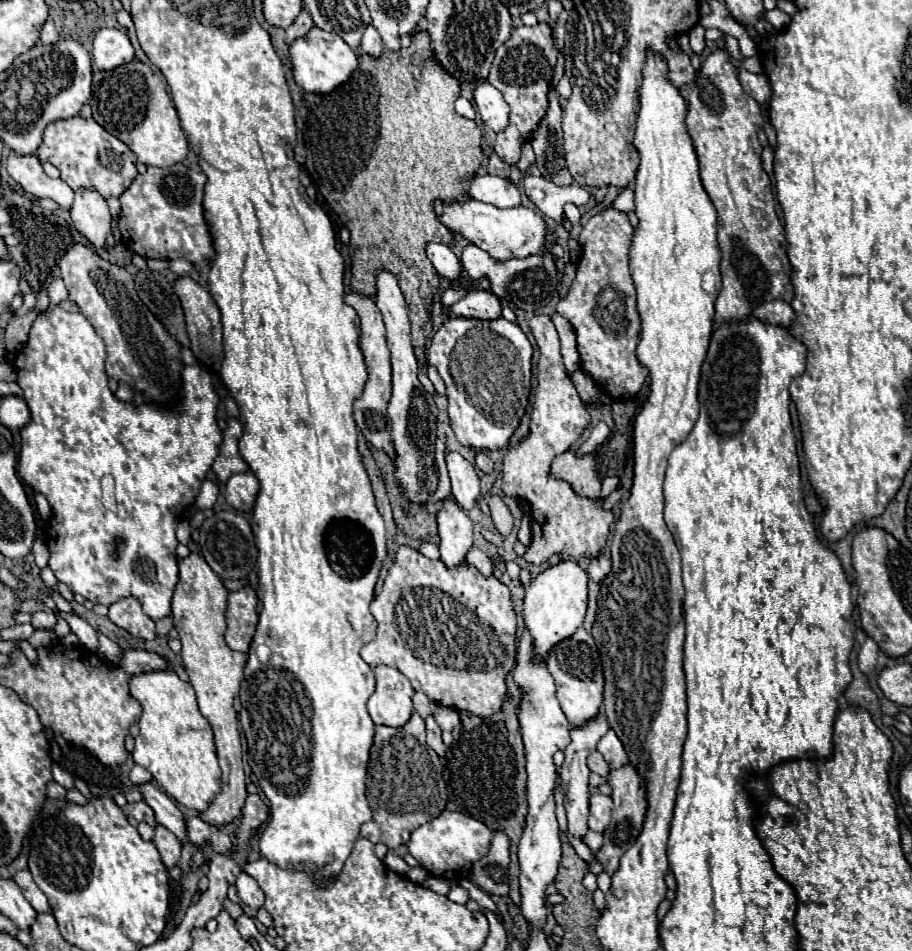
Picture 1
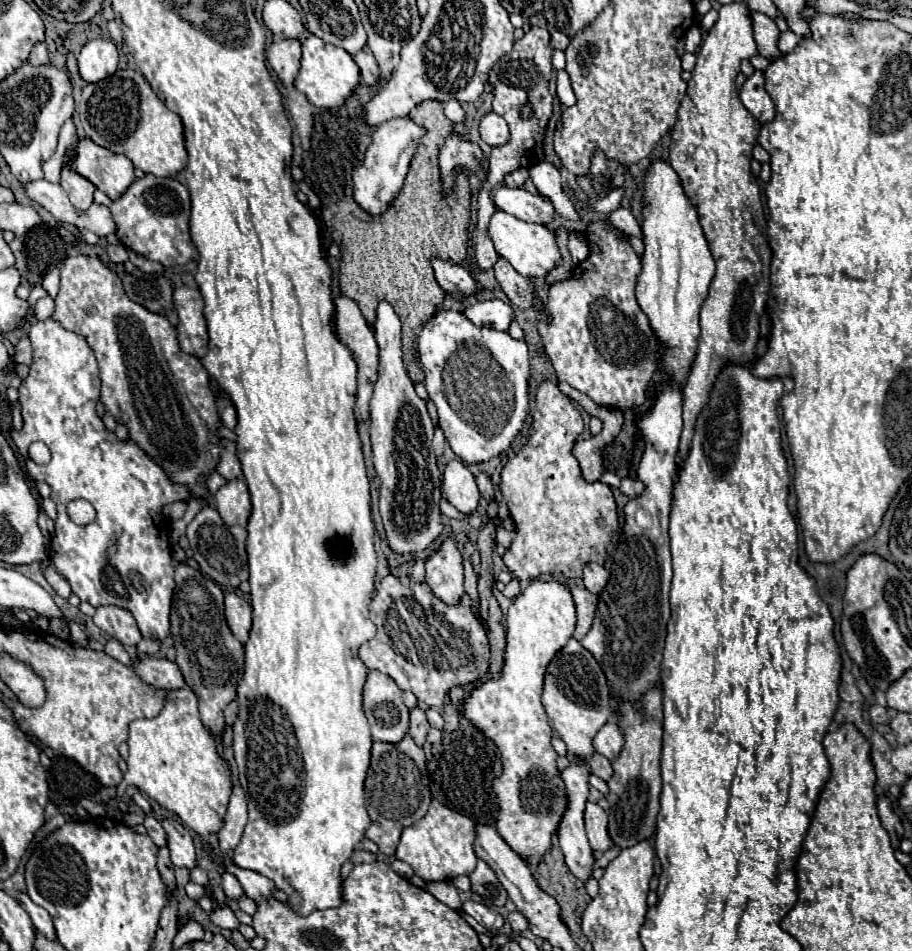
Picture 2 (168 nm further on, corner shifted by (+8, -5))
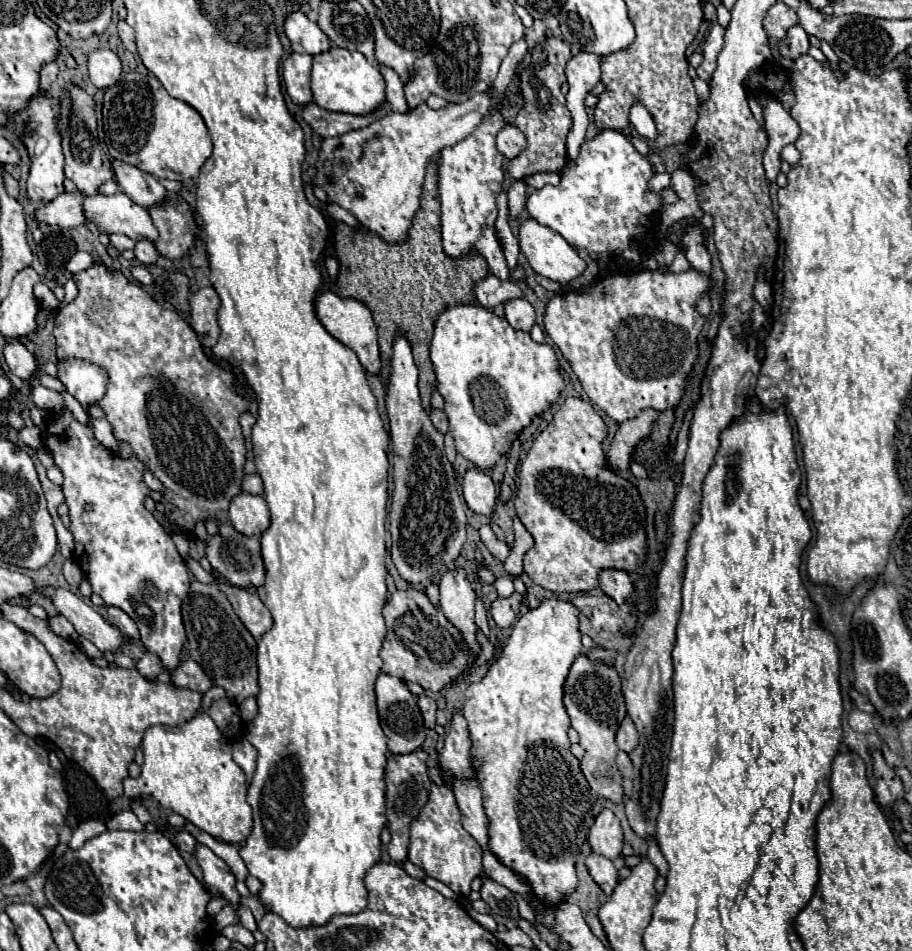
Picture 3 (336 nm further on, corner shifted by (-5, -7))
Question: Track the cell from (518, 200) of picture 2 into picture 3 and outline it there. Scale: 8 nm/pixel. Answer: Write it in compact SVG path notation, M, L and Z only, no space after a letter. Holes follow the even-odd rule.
M602 130L580 146L574 166L564 166L558 186L534 190L526 200L528 214L560 232L572 246L586 250L592 260L616 256L622 250L654 250L654 218L662 204L674 204L678 194L672 188L652 192L648 180L654 176L654 164L636 152L630 140L616 130Z

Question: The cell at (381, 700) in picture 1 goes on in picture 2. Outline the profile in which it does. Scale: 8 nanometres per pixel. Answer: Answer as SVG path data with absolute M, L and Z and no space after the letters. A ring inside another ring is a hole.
M383 672L367 674L363 710L371 724L373 740L399 742L409 728L409 710L403 704L403 690Z

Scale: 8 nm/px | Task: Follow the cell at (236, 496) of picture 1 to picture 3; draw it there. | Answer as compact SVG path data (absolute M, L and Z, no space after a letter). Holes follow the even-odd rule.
M242 492L232 500L230 524L244 536L260 536L270 526L270 510L262 496Z

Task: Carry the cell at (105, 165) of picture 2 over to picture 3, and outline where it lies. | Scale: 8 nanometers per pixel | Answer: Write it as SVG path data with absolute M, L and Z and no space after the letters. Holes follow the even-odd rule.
M114 160L112 168L122 192L132 198L138 206L154 208L166 200L168 192L154 176L144 174L142 170L136 170L136 166L128 166L120 160Z

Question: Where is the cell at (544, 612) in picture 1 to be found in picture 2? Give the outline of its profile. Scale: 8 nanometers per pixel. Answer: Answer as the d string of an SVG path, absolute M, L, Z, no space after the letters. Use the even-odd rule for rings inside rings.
M533 580L511 604L507 612L507 646L505 646L505 664L503 674L497 680L483 682L479 688L471 692L465 702L465 716L483 730L491 740L497 742L497 748L503 756L503 776L495 780L495 796L499 800L499 820L497 832L503 840L523 858L535 856L531 864L539 864L539 856L551 848L551 834L557 830L559 820L567 806L567 796L563 792L563 782L559 778L559 770L555 766L557 754L551 748L553 730L547 720L547 712L541 704L541 690L543 690L543 676L545 668L559 652L575 630L575 602L569 588L563 582L545 582Z

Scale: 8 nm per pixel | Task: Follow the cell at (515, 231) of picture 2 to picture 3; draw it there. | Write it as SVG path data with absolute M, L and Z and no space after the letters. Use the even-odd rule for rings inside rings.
M534 218L524 220L520 226L520 248L522 248L528 264L532 266L532 270L554 282L566 284L586 272L586 262L580 258L580 254L558 232L550 230L548 226L538 224Z

